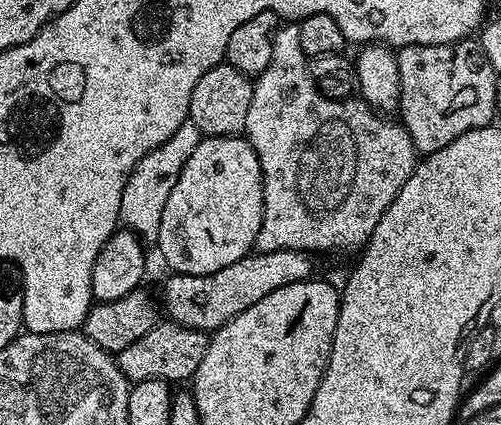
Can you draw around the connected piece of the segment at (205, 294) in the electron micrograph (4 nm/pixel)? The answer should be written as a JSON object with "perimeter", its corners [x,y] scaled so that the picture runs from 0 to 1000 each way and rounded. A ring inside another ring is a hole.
{"perimeter":[[[507,591],[477,609],[477,619],[461,619],[421,647],[345,642],[321,680],[319,715],[335,753],[365,769],[431,779],[469,751],[469,741],[493,732],[493,722],[509,722],[509,713],[541,694],[541,685],[557,685],[557,675],[573,675],[591,661],[619,659],[627,649],[625,614],[627,607],[605,591]]]}

